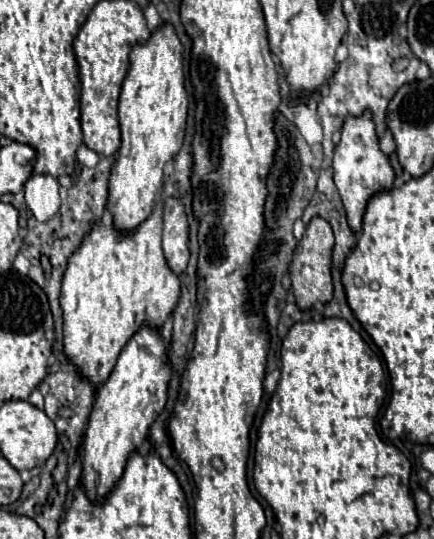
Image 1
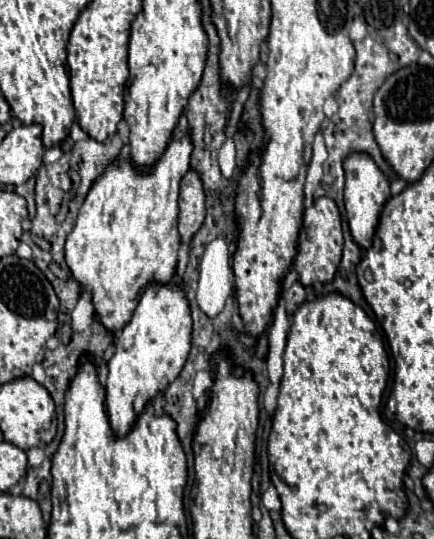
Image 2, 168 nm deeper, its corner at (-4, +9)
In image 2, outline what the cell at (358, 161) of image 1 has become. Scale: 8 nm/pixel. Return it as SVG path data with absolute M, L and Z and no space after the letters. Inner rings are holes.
M353 154L353 158L345 162L345 210L351 234L359 246L363 248L371 246L371 238L379 224L379 214L389 196L391 196L389 180L369 154Z

